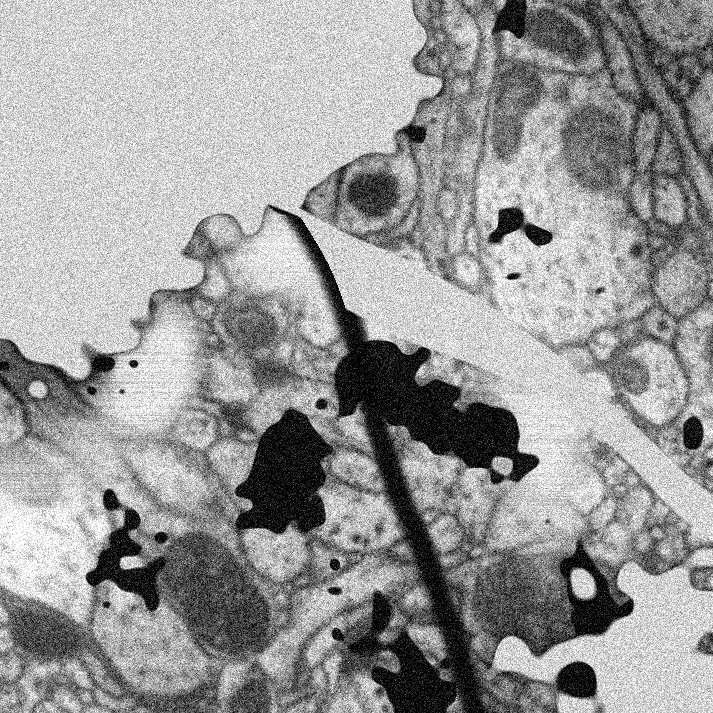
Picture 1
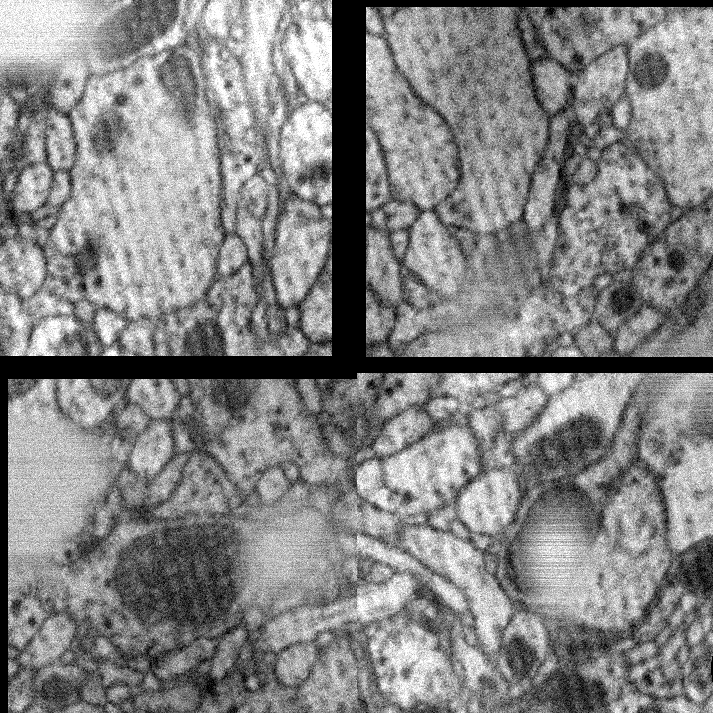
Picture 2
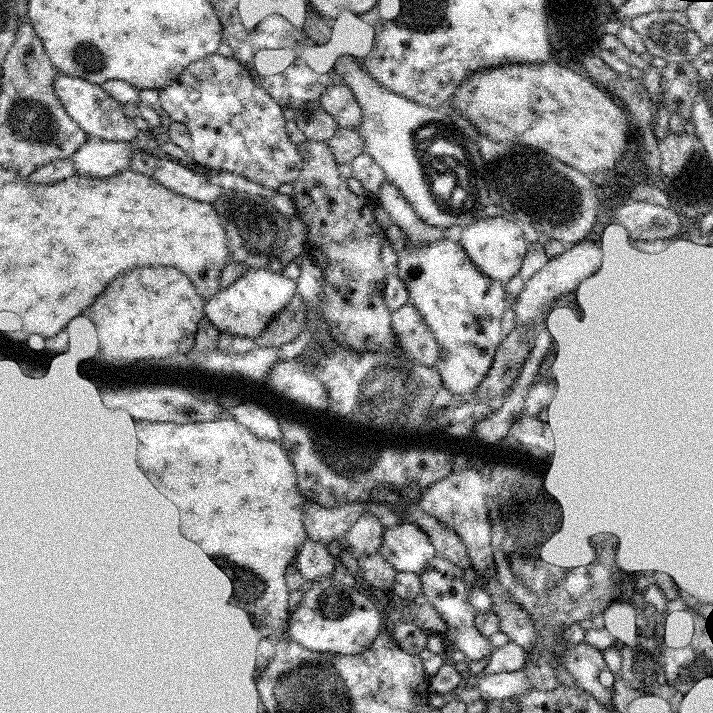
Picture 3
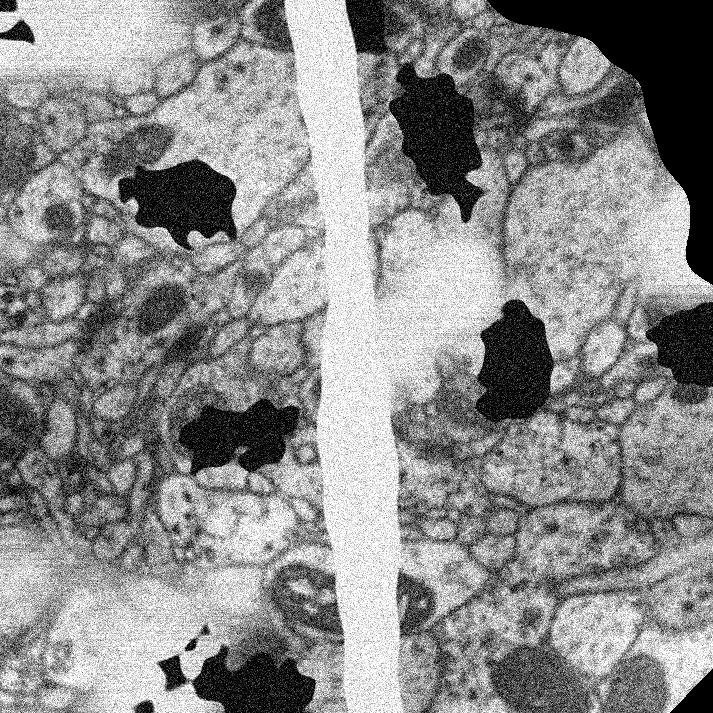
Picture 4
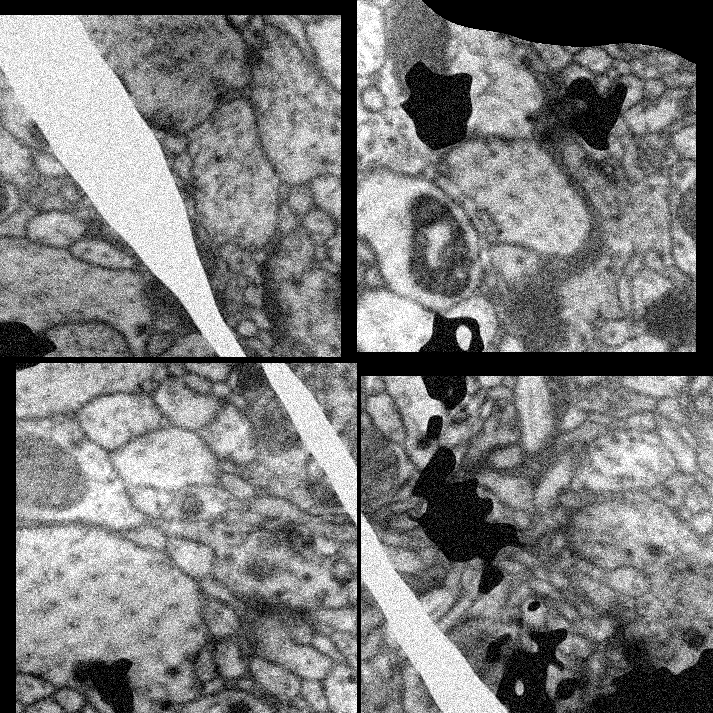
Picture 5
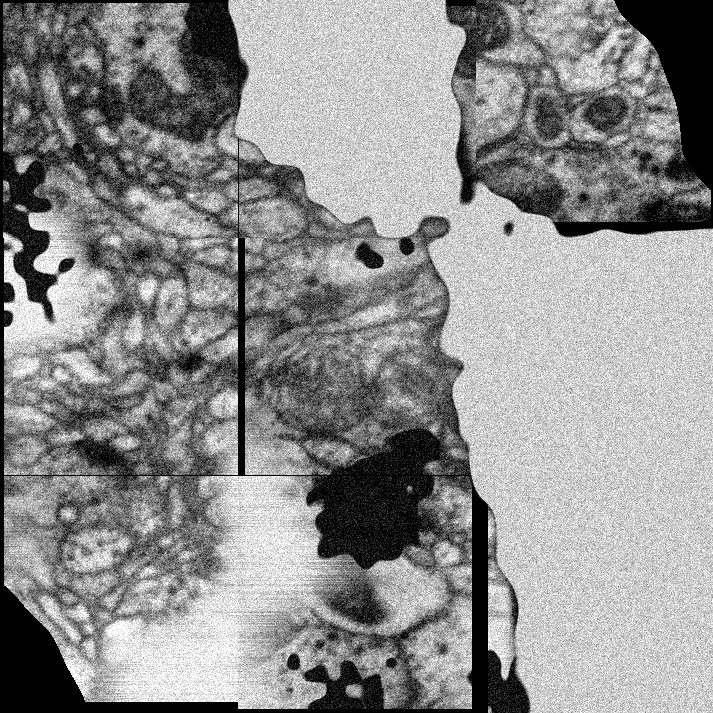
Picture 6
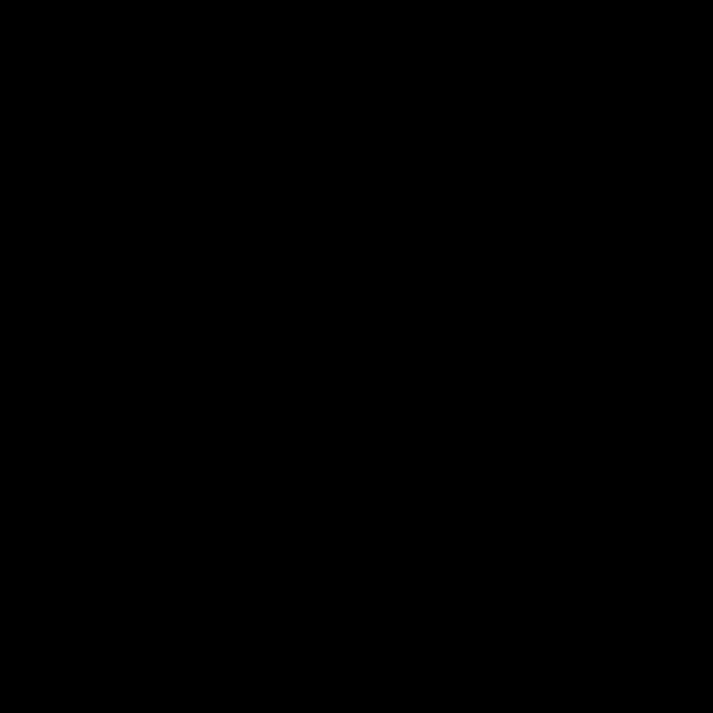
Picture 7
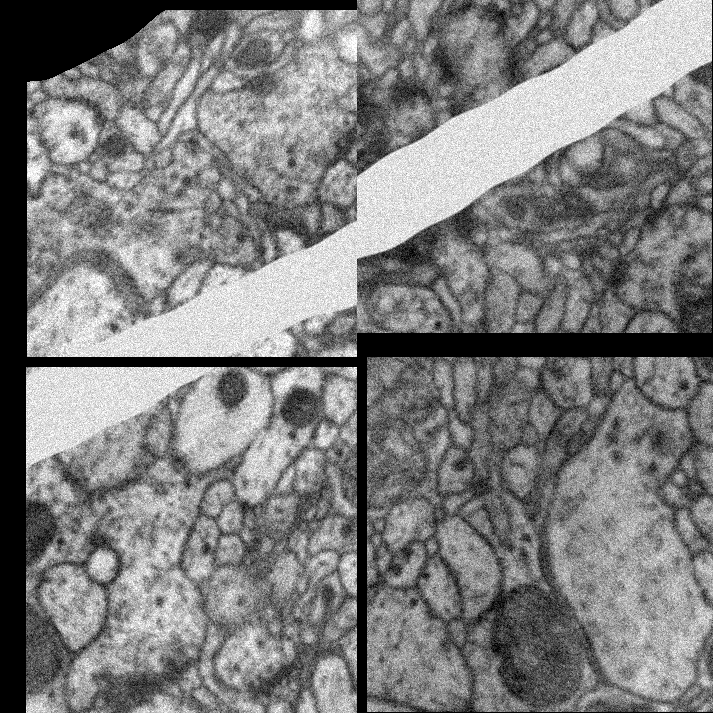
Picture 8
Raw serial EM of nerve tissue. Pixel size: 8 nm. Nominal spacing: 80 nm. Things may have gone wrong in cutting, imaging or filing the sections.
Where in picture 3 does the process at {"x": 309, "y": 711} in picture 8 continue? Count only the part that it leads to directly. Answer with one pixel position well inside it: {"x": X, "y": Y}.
{"x": 167, "y": 171}

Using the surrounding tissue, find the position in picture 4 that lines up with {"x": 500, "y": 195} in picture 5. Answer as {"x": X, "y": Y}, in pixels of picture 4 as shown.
{"x": 330, "y": 683}

